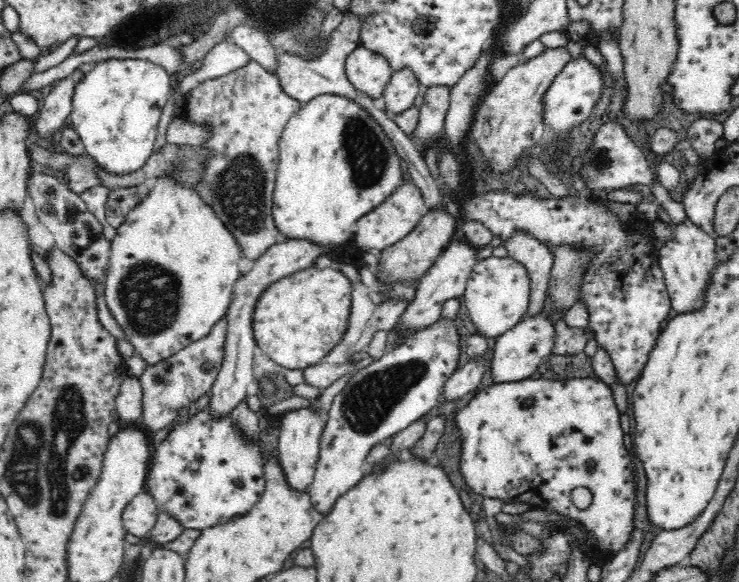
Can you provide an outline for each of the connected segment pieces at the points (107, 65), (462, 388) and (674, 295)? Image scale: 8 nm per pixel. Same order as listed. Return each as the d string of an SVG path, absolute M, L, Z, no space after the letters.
M111 59L88 67L72 94L70 114L72 128L80 135L85 154L91 156L100 168L112 174L130 174L140 170L153 153L160 116L172 87L169 72L145 59Z
M485 354L478 360L468 360L460 369L445 382L443 388L444 398L448 402L456 402L466 394L473 394L486 372Z
M687 218L679 225L672 225L673 237L658 249L658 265L662 269L665 285L669 292L671 307L679 314L694 312L704 308L706 288L710 284L710 276L718 264L716 243L699 226L692 224Z

